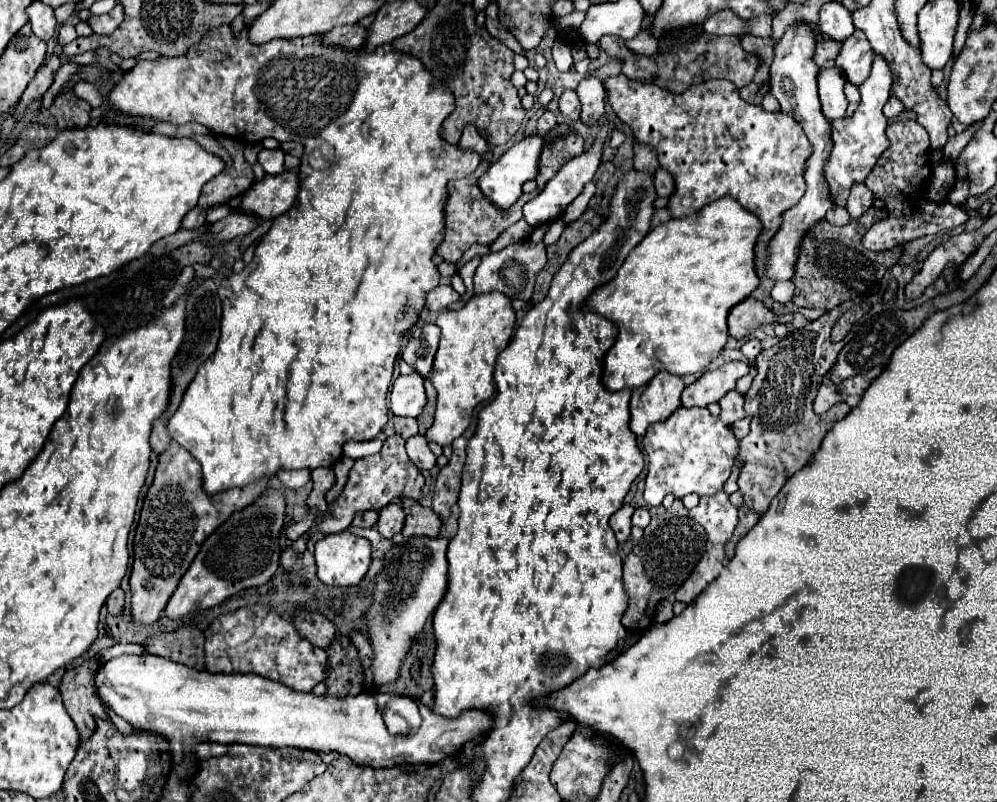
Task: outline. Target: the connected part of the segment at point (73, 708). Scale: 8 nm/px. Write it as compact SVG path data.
M90 659L84 665L68 671L60 685L64 707L76 723L80 739L90 739L90 735L96 731L96 719L108 719L104 705L94 695L94 673L98 667L98 661Z

